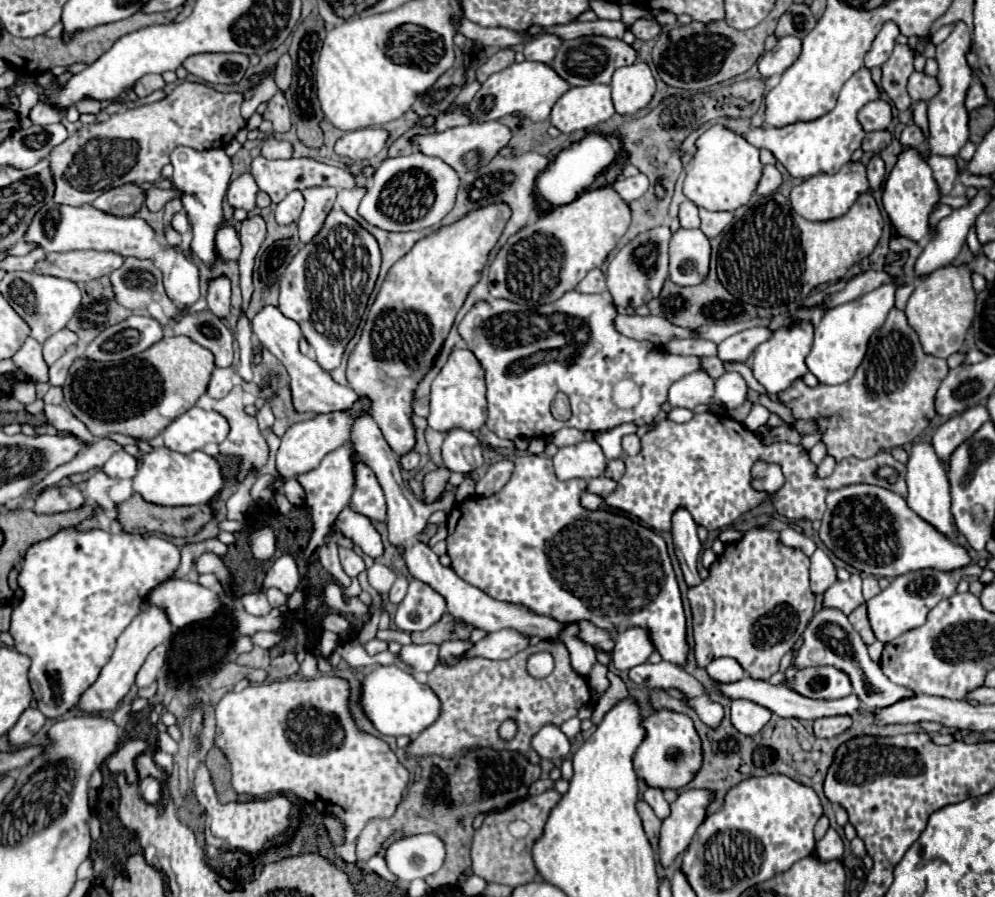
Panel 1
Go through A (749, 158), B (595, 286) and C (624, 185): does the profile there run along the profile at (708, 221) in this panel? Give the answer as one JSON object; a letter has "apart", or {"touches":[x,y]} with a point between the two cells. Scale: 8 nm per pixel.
{"A":{"touches":[716,210]},"B":"apart","C":"apart"}

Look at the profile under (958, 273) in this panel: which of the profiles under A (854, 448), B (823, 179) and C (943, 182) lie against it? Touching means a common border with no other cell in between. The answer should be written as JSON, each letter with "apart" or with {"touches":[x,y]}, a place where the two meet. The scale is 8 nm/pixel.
{"A":{"touches":[919,339]},"B":"apart","C":"apart"}

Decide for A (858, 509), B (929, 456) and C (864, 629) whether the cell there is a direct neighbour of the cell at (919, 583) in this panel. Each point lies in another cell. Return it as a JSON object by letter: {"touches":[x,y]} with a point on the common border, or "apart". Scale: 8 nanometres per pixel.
{"A":{"touches":[926,568]},"B":"apart","C":{"touches":[869,622]}}

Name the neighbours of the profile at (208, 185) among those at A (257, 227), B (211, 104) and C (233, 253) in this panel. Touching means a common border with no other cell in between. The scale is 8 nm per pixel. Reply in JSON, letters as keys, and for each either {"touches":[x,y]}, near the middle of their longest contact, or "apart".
{"A":"apart","B":{"touches":[193,148]},"C":{"touches":[214,242]}}

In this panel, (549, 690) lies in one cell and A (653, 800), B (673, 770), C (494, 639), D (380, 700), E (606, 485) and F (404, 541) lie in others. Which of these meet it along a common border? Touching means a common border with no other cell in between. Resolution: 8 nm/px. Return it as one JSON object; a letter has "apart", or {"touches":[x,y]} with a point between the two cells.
{"A":"apart","B":"apart","C":{"touches":[497,659]},"D":{"touches":[439,711]},"E":"apart","F":{"touches":[549,639]}}

